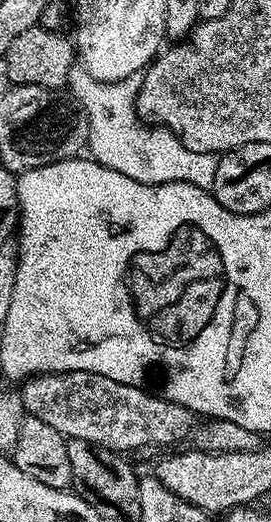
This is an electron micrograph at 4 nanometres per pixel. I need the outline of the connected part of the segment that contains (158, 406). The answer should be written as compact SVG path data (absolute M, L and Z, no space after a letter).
M96 372L36 374L21 383L20 393L22 409L29 417L44 420L67 440L88 440L115 452L182 442L196 430L196 416L188 408L141 386L120 384Z

